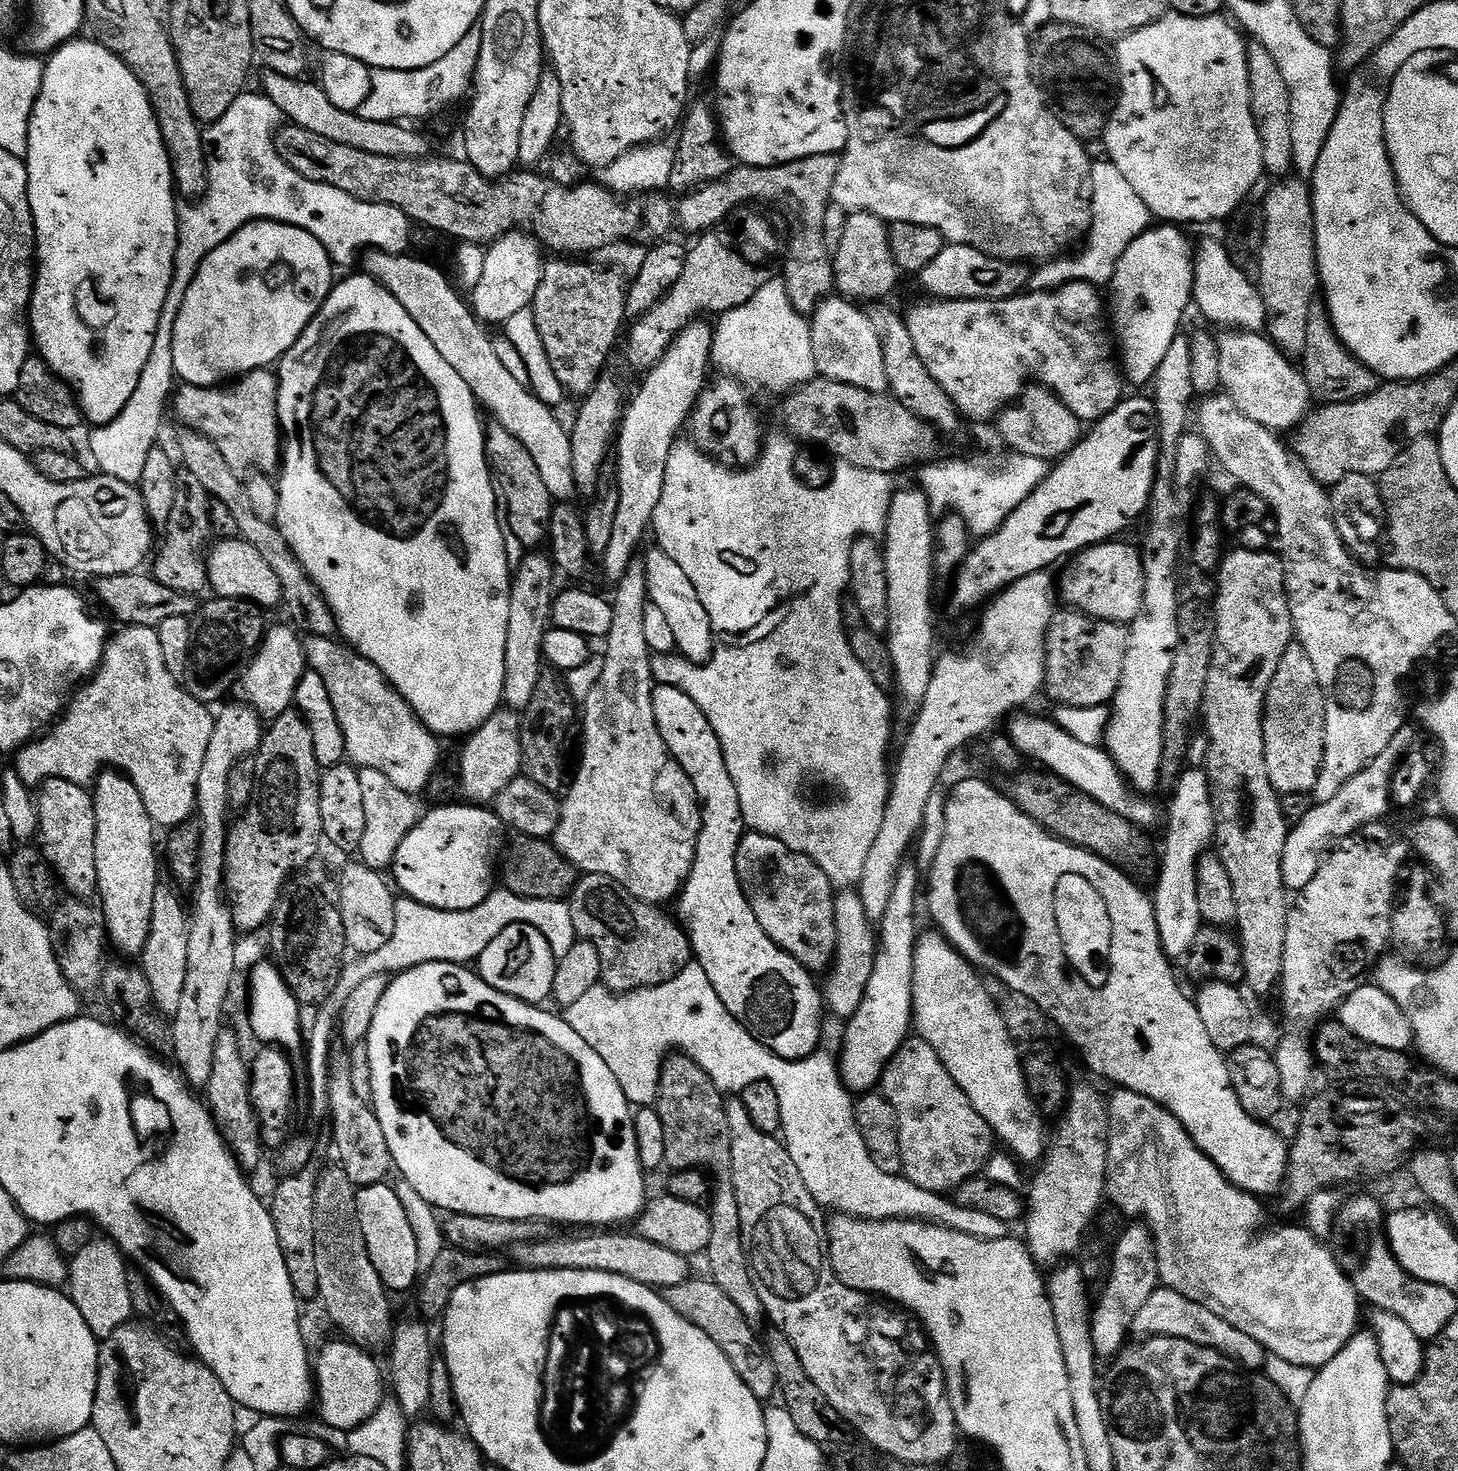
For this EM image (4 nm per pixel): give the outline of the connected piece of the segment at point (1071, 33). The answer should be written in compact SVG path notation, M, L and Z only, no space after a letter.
M1051 22L1035 33L1030 47L1032 76L1062 126L1085 142L1103 137L1120 94L1115 55L1081 28L1059 22Z

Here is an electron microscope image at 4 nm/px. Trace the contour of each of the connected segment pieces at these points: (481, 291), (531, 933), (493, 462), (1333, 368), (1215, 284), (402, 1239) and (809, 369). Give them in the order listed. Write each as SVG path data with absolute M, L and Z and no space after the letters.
M508 232L500 240L493 240L485 251L482 280L470 292L470 307L477 320L488 326L504 326L518 310L529 308L544 277L546 256L543 254L540 241L527 232Z
M515 924L506 926L478 961L478 974L493 988L507 996L518 998L527 1004L543 1005L552 994L557 957L550 950L550 942L534 926Z
M495 422L487 425L484 452L488 456L488 466L494 473L494 483L502 501L502 520L507 535L513 541L516 539L524 550L539 549L540 543L548 540L554 501L550 490L546 490L546 482L542 482L542 474L538 474L538 466L534 466L534 458L530 458L526 446L522 446L522 442L518 442L510 430Z
M1317 302L1310 306L1310 318L1306 325L1306 350L1302 353L1302 371L1308 388L1312 392L1313 401L1319 402L1321 405L1325 404L1349 404L1351 400L1357 400L1363 396L1374 394L1377 388L1381 387L1382 381L1375 372L1359 360L1348 347L1341 342L1334 326L1332 319L1328 313L1328 306L1323 302Z
M1204 240L1195 245L1194 257L1192 295L1201 314L1224 330L1260 332L1268 322L1264 299L1253 277L1234 266L1227 247L1221 241Z
M391 1183L375 1184L359 1189L356 1193L358 1202L358 1222L362 1222L362 1238L366 1238L366 1250L370 1254L370 1262L374 1262L374 1270L378 1270L378 1278L382 1278L384 1287L389 1293L408 1292L417 1287L422 1273L418 1266L418 1241L414 1238L414 1229L410 1226L410 1218L406 1218L406 1209L398 1199L395 1187Z
M783 279L771 280L750 302L732 308L715 321L712 338L712 364L720 367L725 377L735 378L745 388L756 392L780 392L787 394L793 388L809 384L817 379L818 373L814 362L814 346L812 345L812 325L790 302L790 294L786 294Z

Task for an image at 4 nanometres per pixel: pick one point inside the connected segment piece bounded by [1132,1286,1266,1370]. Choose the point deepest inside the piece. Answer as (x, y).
(1167, 1313)

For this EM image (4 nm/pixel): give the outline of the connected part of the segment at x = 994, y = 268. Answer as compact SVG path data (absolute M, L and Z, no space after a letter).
M945 243L942 254L918 273L929 297L937 300L1005 300L1021 295L1029 287L1030 272L1023 263L996 260L965 244Z

